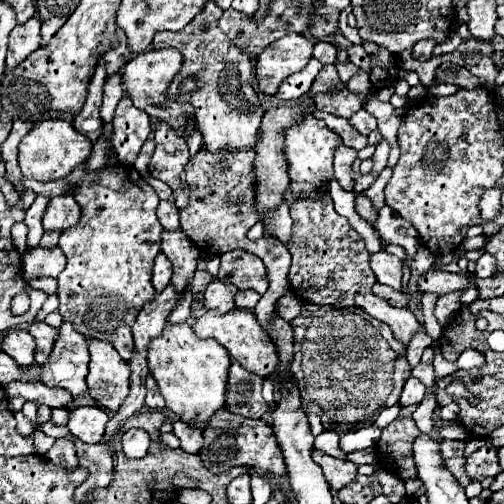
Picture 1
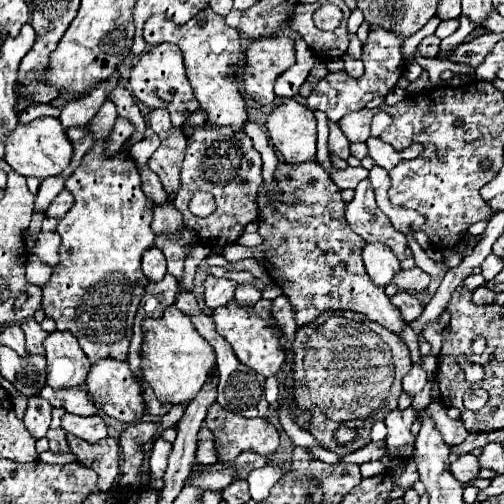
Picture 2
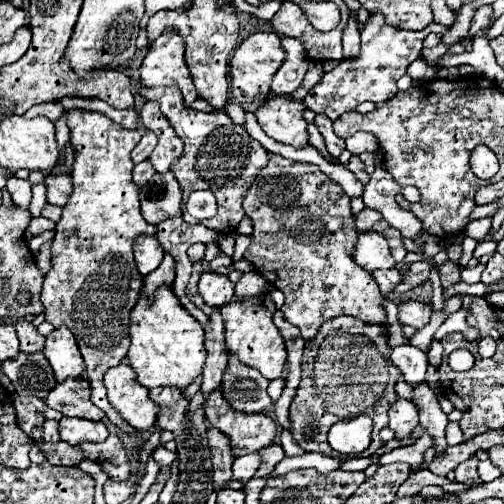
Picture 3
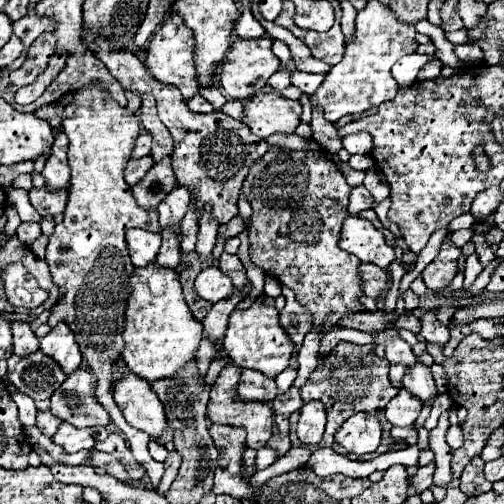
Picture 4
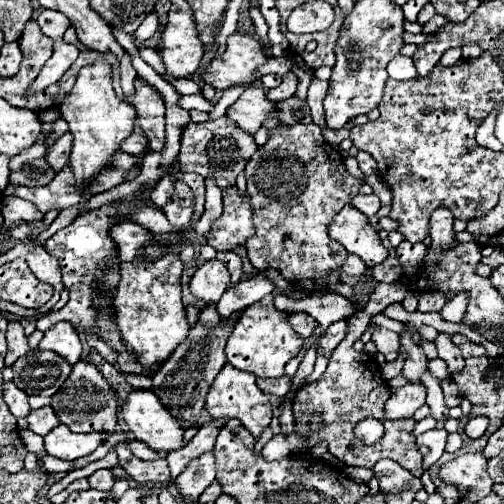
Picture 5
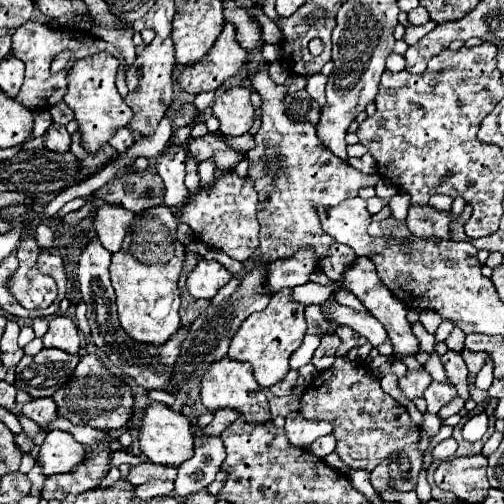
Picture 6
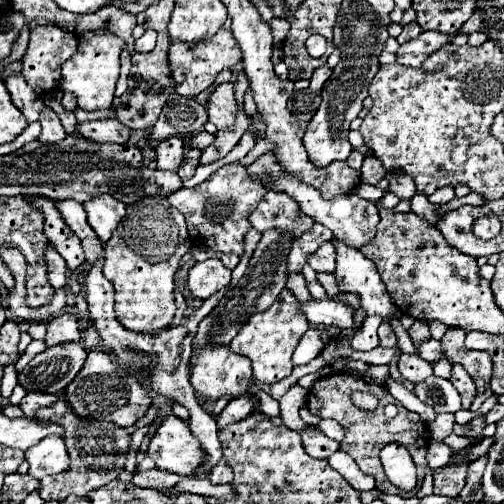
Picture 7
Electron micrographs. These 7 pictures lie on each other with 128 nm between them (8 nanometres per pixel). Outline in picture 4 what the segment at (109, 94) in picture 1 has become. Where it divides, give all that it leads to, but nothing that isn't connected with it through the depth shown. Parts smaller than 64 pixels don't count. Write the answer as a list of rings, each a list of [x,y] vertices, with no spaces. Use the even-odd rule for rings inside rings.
[[[86,86],[78,90],[74,100],[64,108],[62,128],[70,138],[68,162],[72,168],[72,178],[64,220],[56,224],[56,230],[46,246],[46,262],[50,266],[54,284],[66,288],[66,292],[62,300],[52,306],[48,326],[66,322],[72,328],[84,362],[98,378],[96,400],[110,414],[112,422],[122,430],[134,458],[146,468],[146,474],[156,488],[164,468],[148,454],[150,436],[128,426],[116,402],[112,400],[112,366],[124,350],[124,312],[132,290],[130,276],[134,272],[128,254],[126,232],[130,228],[160,232],[158,214],[154,210],[142,210],[132,196],[132,188],[124,180],[130,152],[136,138],[140,136],[140,122],[136,116],[130,116],[126,108],[110,100],[100,86]]]

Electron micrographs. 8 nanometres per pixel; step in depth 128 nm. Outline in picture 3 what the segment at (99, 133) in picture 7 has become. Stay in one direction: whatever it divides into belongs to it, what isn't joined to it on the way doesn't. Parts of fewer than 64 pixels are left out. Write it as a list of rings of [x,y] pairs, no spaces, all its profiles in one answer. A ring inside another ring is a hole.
[[[146,132],[146,134],[142,136],[142,140],[136,144],[136,148],[132,150],[132,160],[134,160],[136,164],[142,162],[142,160],[148,160],[148,156],[150,156],[152,150],[156,148],[156,144],[158,144],[156,134],[154,134],[154,132]]]

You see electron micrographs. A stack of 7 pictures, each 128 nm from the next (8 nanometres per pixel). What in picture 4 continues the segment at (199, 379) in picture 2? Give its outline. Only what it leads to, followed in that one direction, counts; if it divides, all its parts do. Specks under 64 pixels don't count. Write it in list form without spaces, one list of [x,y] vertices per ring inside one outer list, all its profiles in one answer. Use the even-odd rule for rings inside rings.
[[[150,264],[146,268],[136,268],[132,274],[132,292],[126,306],[124,342],[126,348],[122,358],[126,366],[146,382],[156,382],[172,378],[180,368],[184,368],[192,358],[196,358],[198,344],[202,340],[202,324],[188,310],[178,272]]]

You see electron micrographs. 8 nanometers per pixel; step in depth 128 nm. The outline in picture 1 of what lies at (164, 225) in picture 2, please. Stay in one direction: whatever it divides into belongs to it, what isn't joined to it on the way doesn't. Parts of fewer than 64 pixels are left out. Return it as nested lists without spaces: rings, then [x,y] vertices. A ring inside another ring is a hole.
[[[164,232],[162,252],[174,266],[172,286],[176,288],[176,294],[182,296],[190,288],[190,282],[194,278],[200,250],[192,244],[192,240],[188,240],[184,232]]]

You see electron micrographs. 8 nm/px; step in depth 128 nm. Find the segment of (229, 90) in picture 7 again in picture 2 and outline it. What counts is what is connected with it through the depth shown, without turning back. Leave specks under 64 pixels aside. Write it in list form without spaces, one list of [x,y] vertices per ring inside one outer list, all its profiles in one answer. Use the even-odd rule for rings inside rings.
[[[288,100],[274,108],[266,120],[268,136],[276,152],[288,164],[316,160],[316,118],[308,106]]]

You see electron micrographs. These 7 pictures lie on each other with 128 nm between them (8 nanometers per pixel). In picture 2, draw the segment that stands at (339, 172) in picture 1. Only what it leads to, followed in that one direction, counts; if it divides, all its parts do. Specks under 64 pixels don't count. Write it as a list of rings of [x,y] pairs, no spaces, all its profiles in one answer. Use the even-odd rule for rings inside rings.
[[[330,122],[330,138],[328,138],[328,150],[330,150],[330,154],[336,156],[336,158],[346,160],[346,158],[350,158],[348,146],[350,146],[350,142],[344,136],[344,132],[340,130],[340,126],[336,122]]]

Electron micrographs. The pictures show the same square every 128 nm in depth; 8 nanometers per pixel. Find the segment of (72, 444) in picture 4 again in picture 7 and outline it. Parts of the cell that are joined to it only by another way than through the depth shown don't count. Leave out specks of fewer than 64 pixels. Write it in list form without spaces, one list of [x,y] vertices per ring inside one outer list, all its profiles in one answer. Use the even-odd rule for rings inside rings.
[[[46,436],[36,446],[26,450],[26,460],[30,464],[28,474],[42,480],[48,474],[60,474],[68,470],[70,456],[62,436]]]

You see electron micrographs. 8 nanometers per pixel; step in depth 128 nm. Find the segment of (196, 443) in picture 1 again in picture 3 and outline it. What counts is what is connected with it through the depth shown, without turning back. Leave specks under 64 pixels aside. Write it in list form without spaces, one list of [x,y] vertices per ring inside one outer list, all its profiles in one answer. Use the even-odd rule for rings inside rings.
[[[210,428],[208,430],[208,446],[210,446],[210,452],[212,452],[212,468],[214,468],[214,486],[220,488],[224,486],[230,478],[232,478],[232,454],[230,454],[230,444],[228,444],[228,438],[222,436],[220,430],[216,428]]]

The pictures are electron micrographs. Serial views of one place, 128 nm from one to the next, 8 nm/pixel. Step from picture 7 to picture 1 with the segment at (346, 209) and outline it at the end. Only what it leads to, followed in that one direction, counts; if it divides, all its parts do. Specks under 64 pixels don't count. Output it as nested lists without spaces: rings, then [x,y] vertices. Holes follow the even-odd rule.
[[[380,250],[370,256],[370,268],[376,274],[380,284],[386,284],[394,290],[402,290],[402,260]]]

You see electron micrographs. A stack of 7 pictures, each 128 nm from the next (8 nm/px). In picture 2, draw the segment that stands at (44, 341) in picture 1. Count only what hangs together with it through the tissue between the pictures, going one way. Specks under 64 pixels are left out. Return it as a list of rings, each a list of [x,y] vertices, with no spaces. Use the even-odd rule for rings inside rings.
[[[36,320],[22,322],[22,330],[26,334],[26,350],[30,354],[44,354],[44,338],[48,336],[46,330]]]

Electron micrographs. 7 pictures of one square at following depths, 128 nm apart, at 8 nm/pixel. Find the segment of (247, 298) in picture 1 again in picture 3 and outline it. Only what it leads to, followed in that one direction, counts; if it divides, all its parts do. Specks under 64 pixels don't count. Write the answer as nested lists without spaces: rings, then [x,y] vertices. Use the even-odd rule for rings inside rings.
[[[256,270],[242,274],[242,278],[236,282],[236,296],[244,300],[260,294],[266,294],[266,280]]]

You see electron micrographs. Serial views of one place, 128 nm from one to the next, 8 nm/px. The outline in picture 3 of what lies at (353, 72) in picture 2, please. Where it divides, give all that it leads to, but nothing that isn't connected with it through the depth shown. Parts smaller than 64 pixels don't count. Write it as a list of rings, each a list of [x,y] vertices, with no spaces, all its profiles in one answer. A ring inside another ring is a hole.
[[[350,18],[346,26],[342,42],[344,42],[344,58],[356,58],[360,52],[360,32],[358,32],[358,24],[354,22],[354,18]]]

